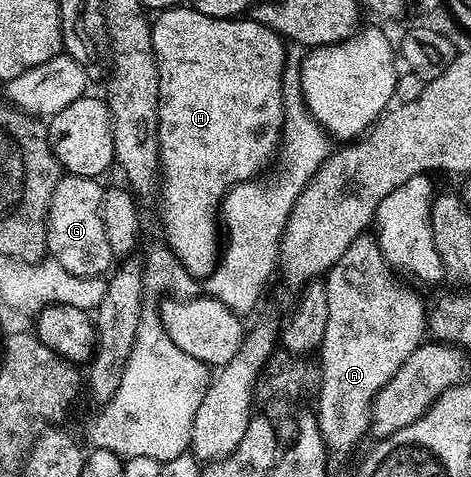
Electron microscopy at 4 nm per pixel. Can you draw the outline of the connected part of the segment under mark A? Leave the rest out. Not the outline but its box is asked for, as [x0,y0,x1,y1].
[314,236,426,454]

